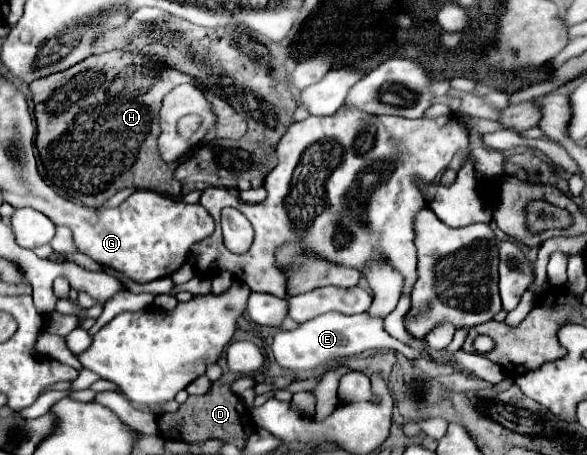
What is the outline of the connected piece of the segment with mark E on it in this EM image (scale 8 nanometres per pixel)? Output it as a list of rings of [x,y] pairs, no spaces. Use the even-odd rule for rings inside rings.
[[[325,313],[321,317],[315,317],[313,321],[301,323],[299,327],[291,331],[277,331],[273,337],[273,355],[275,361],[289,371],[309,371],[319,365],[339,361],[349,355],[363,353],[367,349],[393,349],[401,351],[410,360],[424,358],[423,355],[413,347],[407,347],[399,339],[391,337],[383,329],[383,319],[373,319],[367,313],[361,315],[343,315],[343,313]]]

